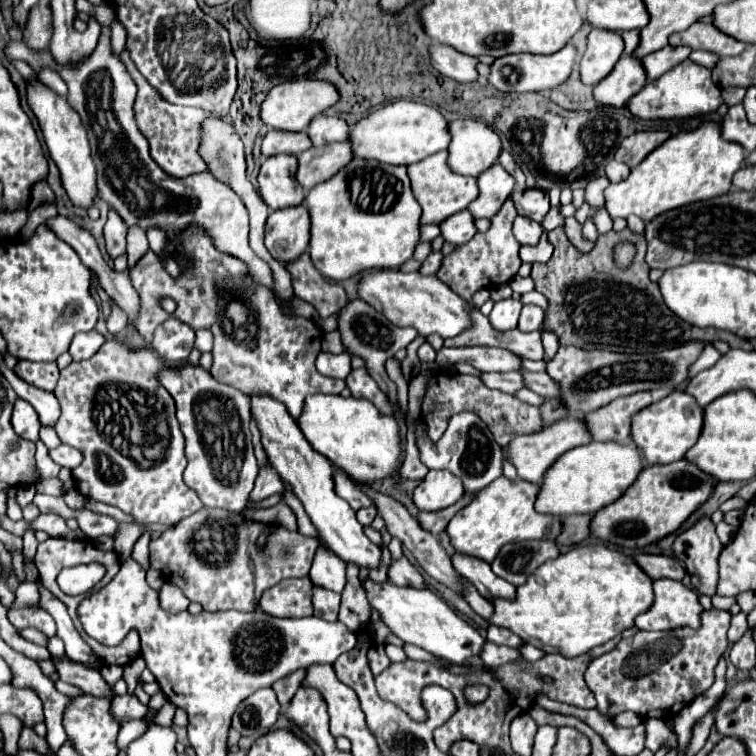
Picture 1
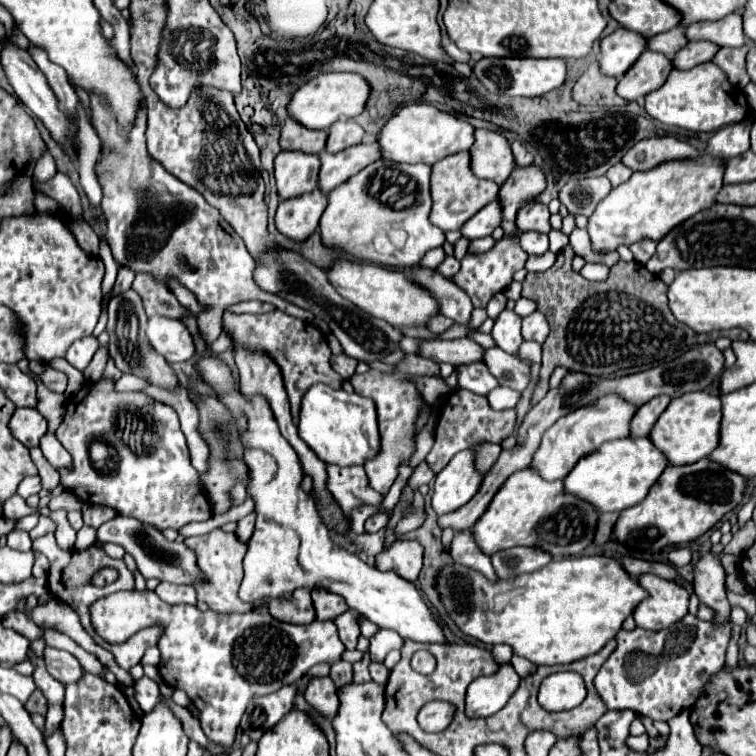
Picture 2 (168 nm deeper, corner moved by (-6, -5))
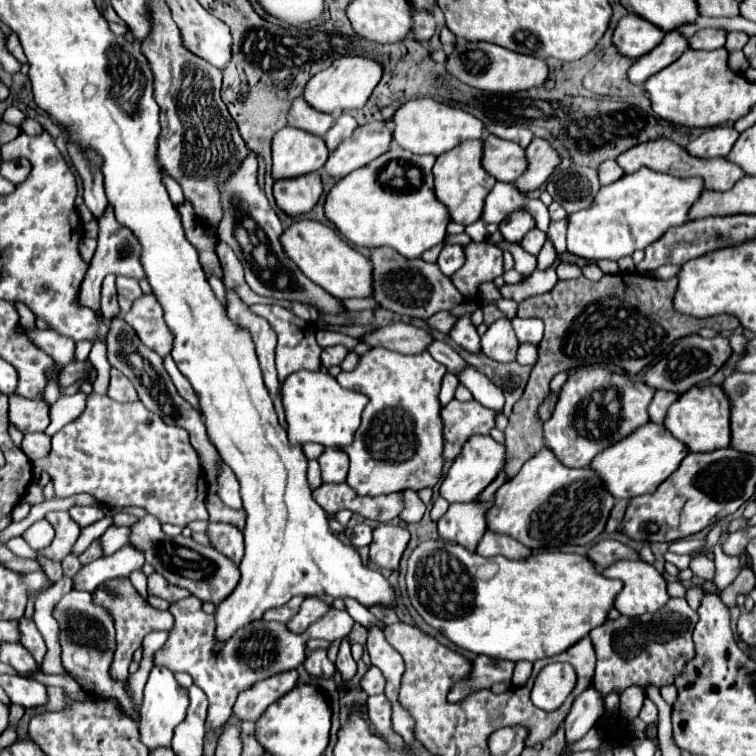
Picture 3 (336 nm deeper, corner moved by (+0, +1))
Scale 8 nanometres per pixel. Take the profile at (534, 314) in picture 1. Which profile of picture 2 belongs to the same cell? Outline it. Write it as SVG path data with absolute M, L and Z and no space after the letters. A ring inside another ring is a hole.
M534 312L526 318L522 318L522 336L524 340L536 340L536 342L544 342L548 336L548 322L542 316L542 312Z

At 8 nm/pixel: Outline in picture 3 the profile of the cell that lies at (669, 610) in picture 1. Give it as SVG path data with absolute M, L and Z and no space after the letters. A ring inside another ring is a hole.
M620 560L600 570L608 578L622 580L622 590L614 598L614 608L626 616L640 616L644 612L656 612L670 596L666 592L664 576L646 562Z

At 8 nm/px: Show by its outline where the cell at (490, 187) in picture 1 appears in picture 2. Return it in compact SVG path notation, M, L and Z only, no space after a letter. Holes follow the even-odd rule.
M536 166L514 168L510 178L500 186L498 200L502 200L502 228L506 234L514 234L518 228L514 224L518 208L534 200L546 188L546 176Z

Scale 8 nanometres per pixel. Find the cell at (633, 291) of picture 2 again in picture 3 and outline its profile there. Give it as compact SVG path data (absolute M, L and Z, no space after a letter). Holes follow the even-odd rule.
M606 274L600 282L590 282L588 278L578 278L578 280L568 280L568 282L558 282L554 286L554 290L542 294L542 296L534 296L528 298L524 302L518 304L518 316L520 318L542 318L544 322L544 338L538 344L538 362L532 368L530 380L526 384L526 390L522 394L522 398L514 404L514 410L508 418L508 426L506 426L506 480L514 478L520 472L520 466L532 458L536 452L540 452L544 448L544 434L542 434L542 422L538 418L538 408L540 402L546 400L548 392L548 384L552 380L554 374L558 372L568 372L574 370L576 366L588 366L588 364L614 364L620 366L622 370L626 370L628 374L640 374L642 370L646 370L652 362L656 362L666 348L688 334L698 332L698 328L714 328L716 332L728 332L728 330L736 330L738 328L738 320L724 314L724 316L716 316L712 318L712 322L708 320L698 320L698 318L688 318L680 312L674 310L672 306L672 298L678 286L678 278L670 278L670 280L656 280L656 278L648 278L648 288L646 288L646 280L642 278L642 294L636 292L628 292L626 286L626 274Z

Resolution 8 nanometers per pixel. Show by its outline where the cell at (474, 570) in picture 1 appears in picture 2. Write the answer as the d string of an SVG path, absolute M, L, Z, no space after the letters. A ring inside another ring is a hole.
M456 532L452 546L450 546L450 556L454 562L458 564L466 564L468 568L474 568L476 572L482 572L490 582L498 580L492 564L490 564L490 556L486 556L484 552L480 552L480 548L476 546L472 532Z

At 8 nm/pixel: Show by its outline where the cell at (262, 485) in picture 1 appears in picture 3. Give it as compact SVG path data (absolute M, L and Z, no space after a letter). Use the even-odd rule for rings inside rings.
M210 522L206 534L208 534L208 540L212 542L214 550L220 550L220 554L224 554L236 566L240 564L240 560L244 556L244 538L236 526Z

